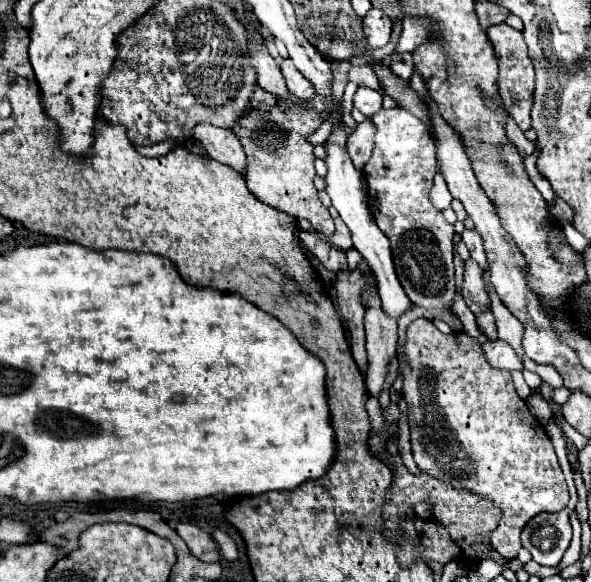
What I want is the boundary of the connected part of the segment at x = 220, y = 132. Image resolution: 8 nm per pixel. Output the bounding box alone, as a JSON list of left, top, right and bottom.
[192,123,246,173]

